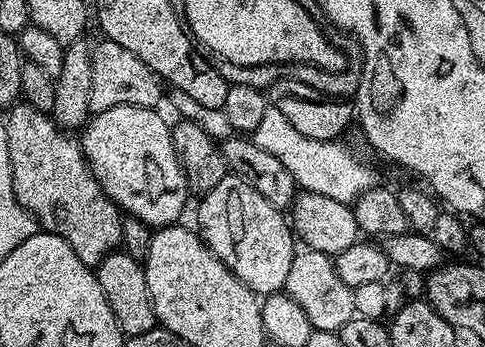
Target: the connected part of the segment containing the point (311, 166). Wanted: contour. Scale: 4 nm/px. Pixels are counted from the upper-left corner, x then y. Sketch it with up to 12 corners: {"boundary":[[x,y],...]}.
{"boundary":[[272,107],[251,140],[304,192],[349,205],[375,185],[340,140],[307,138]]}

